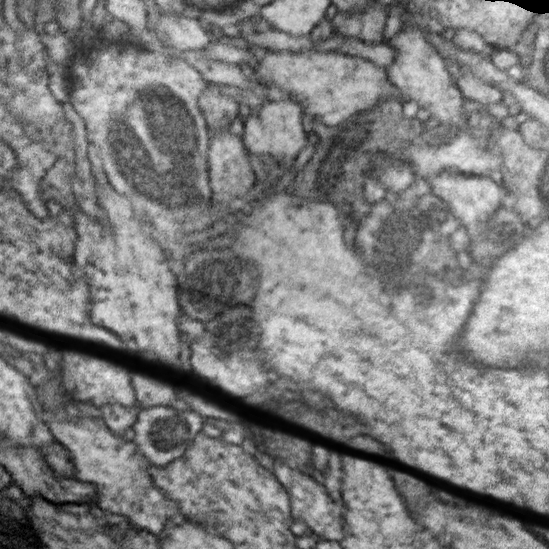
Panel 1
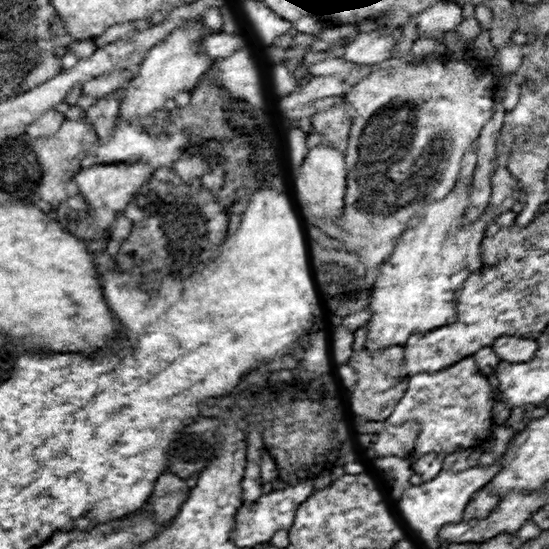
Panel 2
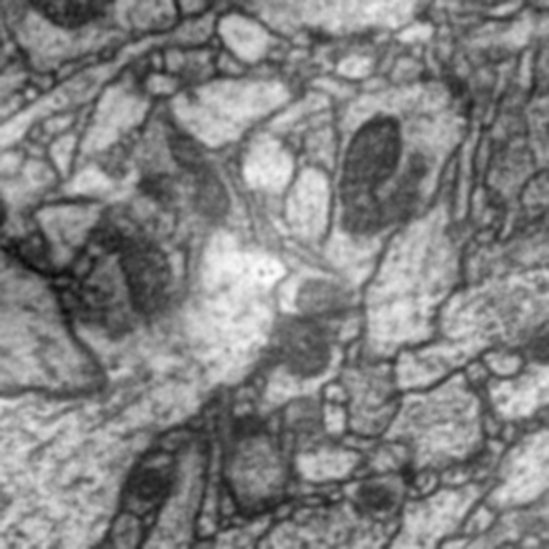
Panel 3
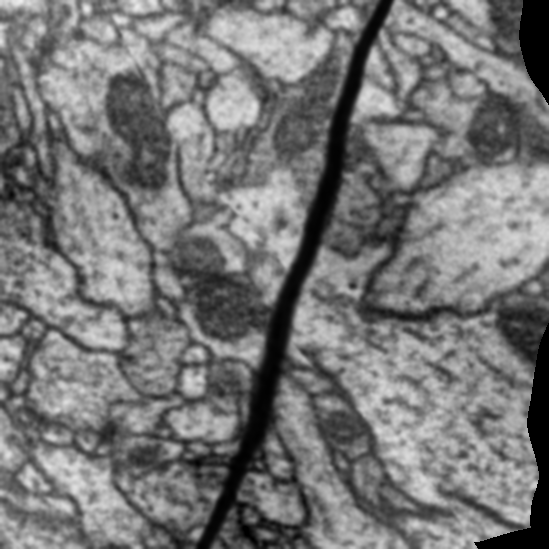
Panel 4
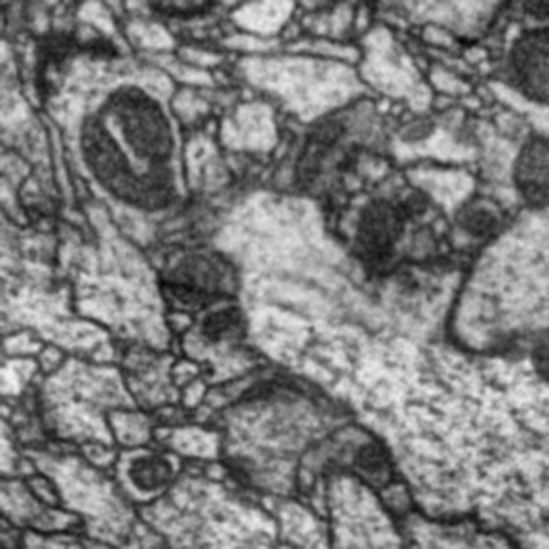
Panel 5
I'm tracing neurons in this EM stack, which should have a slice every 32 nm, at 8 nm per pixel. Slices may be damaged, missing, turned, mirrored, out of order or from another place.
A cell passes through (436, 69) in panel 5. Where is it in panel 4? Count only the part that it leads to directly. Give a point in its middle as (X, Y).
(414, 47)

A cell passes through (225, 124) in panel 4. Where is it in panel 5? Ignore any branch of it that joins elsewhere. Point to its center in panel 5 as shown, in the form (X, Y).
(246, 127)

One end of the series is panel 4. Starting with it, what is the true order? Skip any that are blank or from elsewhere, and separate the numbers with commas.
4, 3, 2, 1, 5

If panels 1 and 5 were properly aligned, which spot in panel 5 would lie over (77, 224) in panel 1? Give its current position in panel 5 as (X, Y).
(57, 229)

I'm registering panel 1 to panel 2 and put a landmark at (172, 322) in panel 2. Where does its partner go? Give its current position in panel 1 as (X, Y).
(398, 337)

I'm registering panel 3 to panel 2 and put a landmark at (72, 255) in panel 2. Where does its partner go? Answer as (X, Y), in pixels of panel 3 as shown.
(35, 291)

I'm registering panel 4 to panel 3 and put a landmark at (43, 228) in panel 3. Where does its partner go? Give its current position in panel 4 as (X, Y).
(425, 147)

